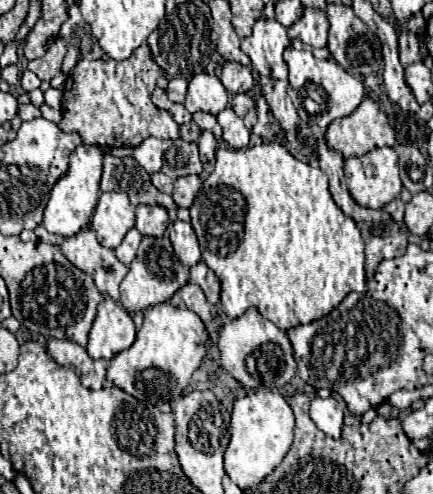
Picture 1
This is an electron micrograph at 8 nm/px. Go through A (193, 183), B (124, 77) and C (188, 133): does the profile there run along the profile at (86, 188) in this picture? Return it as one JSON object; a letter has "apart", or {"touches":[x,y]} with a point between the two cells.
{"A":"apart","B":{"touches":[91,144]},"C":"apart"}

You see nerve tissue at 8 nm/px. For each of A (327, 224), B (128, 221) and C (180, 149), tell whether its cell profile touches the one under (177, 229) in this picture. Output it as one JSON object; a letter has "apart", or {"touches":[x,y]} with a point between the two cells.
{"A":{"touches":[197,239]},"B":"apart","C":"apart"}

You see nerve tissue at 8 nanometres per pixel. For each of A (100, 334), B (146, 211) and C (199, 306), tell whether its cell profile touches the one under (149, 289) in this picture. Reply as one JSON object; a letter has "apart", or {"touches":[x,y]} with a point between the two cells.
{"A":{"touches":[125,309]},"B":{"touches":[154,236]},"C":{"touches":[178,289]}}

